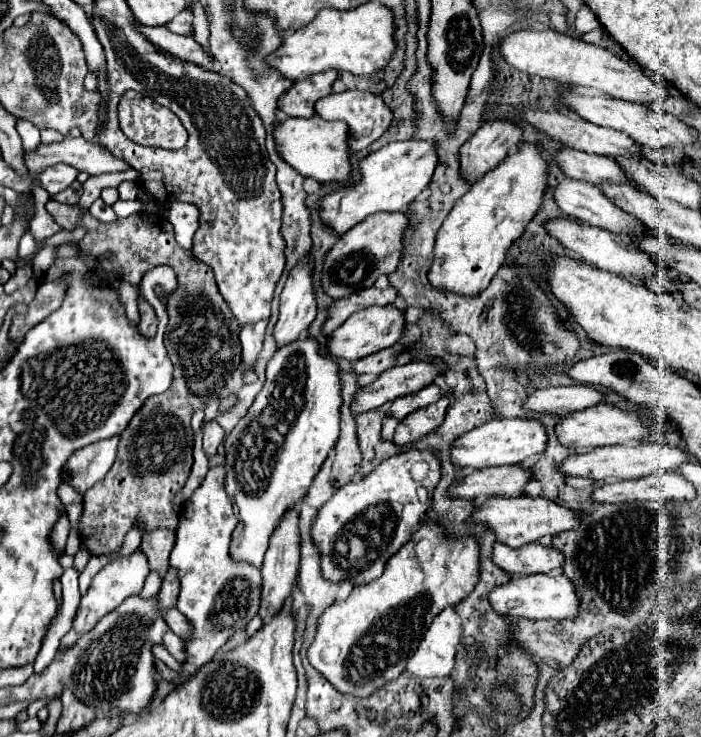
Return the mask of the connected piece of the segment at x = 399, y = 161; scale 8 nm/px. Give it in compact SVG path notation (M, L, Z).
M397 141L367 155L359 161L359 179L319 199L317 213L325 227L343 235L367 215L387 211L405 211L409 203L431 183L437 159L435 149L427 141Z

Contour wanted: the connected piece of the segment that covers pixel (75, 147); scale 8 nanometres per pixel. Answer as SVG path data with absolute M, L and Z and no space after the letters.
M65 137L61 143L41 143L33 153L23 153L23 163L29 171L37 173L49 165L65 163L87 175L125 171L125 163L113 157L105 147L83 137Z

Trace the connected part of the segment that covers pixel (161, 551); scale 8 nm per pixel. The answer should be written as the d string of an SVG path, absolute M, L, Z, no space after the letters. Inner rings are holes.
M153 529L143 535L141 551L145 551L149 559L149 567L157 571L161 577L167 575L169 569L169 553L175 545L175 531L171 529Z

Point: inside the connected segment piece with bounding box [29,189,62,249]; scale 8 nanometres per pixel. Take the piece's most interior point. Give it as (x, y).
(43, 226)

